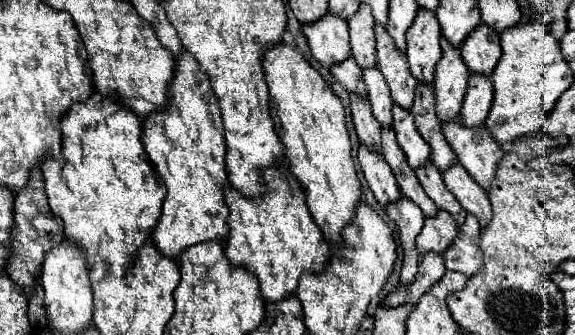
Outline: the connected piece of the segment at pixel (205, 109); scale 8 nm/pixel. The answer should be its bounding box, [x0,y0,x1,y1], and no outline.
[143,51,229,259]

